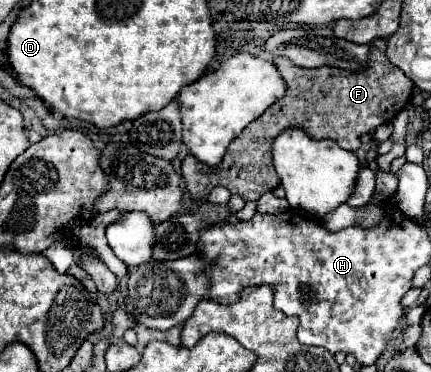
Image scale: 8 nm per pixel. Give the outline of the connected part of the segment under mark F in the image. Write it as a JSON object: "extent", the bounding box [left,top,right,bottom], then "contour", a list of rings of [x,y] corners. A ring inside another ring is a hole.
{"extent":[182,38,414,200],"contour":[[[382,38],[372,42],[372,64],[356,74],[340,68],[290,72],[290,68],[286,68],[286,58],[276,58],[274,62],[288,84],[288,92],[230,142],[224,160],[212,168],[212,174],[220,180],[208,180],[206,164],[200,164],[194,156],[188,154],[184,158],[182,178],[194,198],[204,198],[214,186],[224,186],[232,194],[240,194],[244,200],[258,200],[264,192],[270,192],[280,184],[272,164],[272,142],[280,132],[288,128],[302,128],[314,140],[334,140],[344,150],[358,150],[360,134],[388,124],[410,102],[414,90],[414,82],[406,78],[400,68],[388,62],[386,40]]]}

